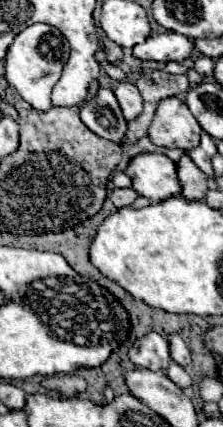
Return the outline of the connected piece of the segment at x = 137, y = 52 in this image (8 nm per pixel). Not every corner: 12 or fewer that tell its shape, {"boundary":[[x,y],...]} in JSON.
{"boundary":[[165,31],[135,45],[141,61],[185,61],[193,51],[187,37]]}

